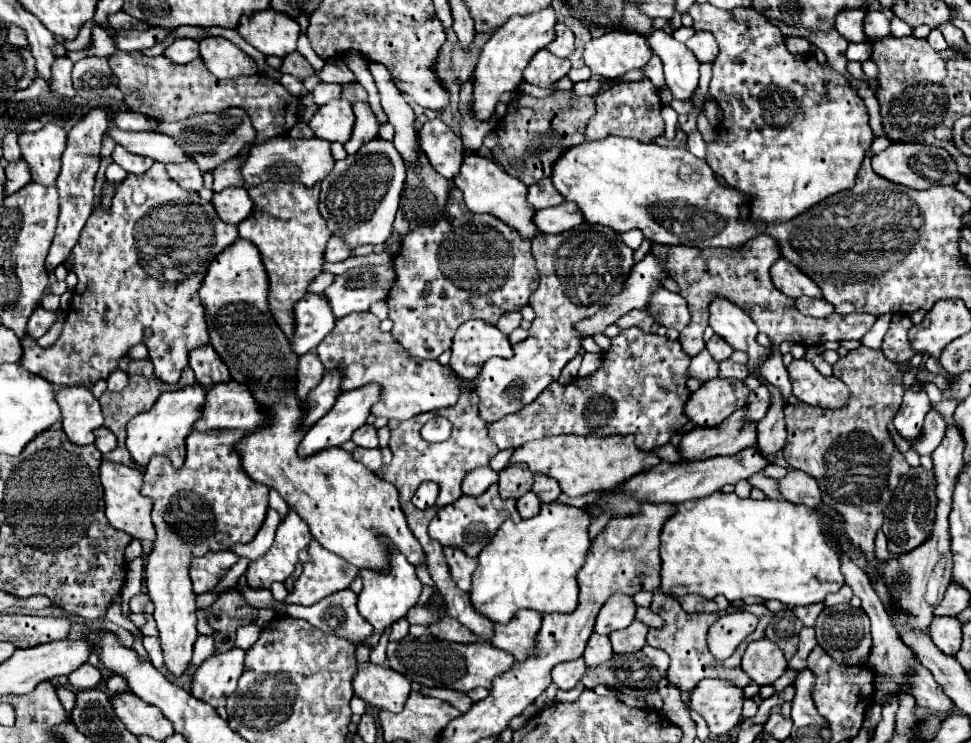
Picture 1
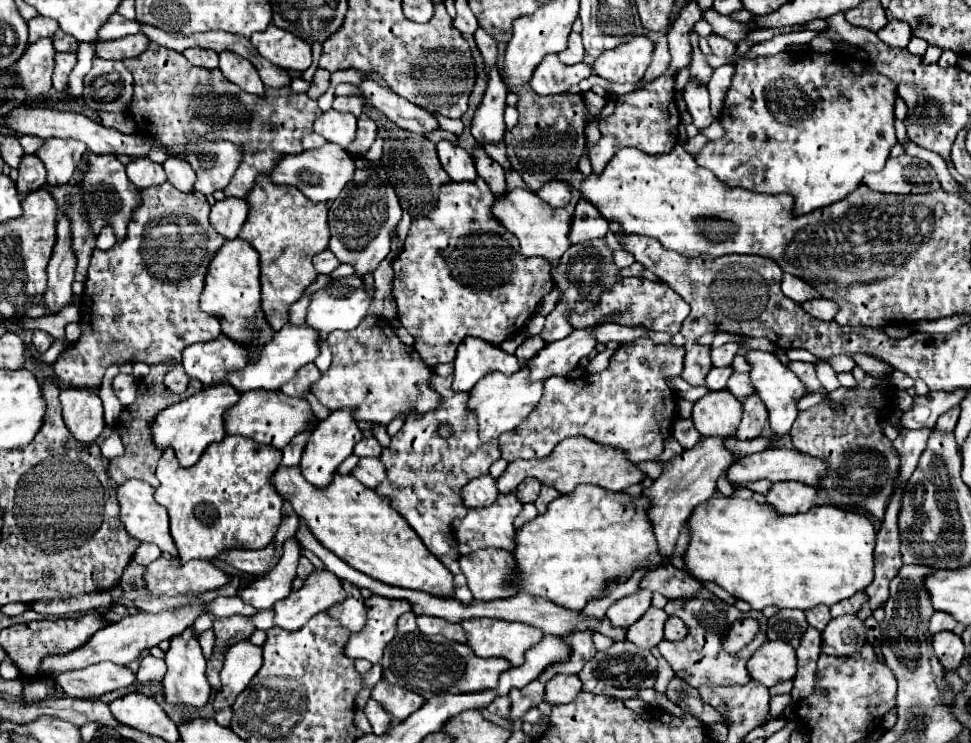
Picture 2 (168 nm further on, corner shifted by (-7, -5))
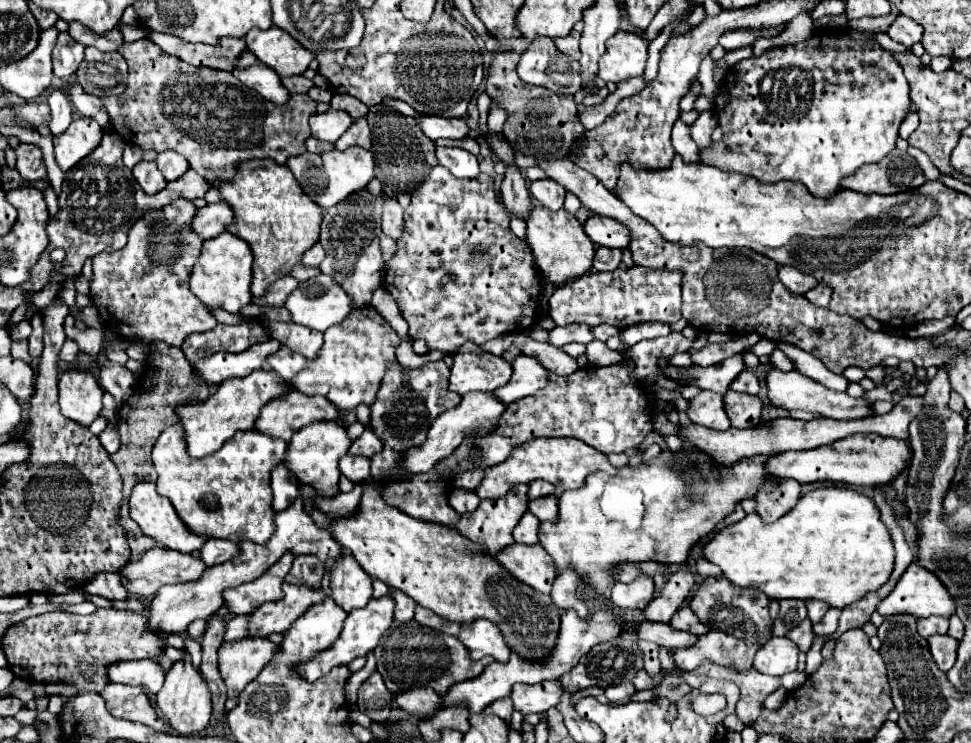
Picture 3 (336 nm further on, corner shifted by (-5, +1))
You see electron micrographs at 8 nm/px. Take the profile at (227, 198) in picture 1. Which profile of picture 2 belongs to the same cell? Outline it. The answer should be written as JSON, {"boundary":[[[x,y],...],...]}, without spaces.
{"boundary":[[[225,198],[211,206],[211,224],[217,228],[221,236],[233,240],[239,236],[249,214],[249,204],[237,198]]]}

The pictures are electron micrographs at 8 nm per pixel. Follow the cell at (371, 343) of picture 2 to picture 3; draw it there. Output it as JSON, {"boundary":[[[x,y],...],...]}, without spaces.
{"boundary":[[[375,308],[353,310],[341,324],[331,326],[325,332],[325,342],[317,354],[317,360],[309,360],[307,366],[295,374],[291,384],[303,394],[321,394],[341,410],[353,410],[359,404],[371,406],[375,402],[375,390],[385,374],[385,362],[395,360],[395,346],[399,336],[395,330],[375,330]]]}

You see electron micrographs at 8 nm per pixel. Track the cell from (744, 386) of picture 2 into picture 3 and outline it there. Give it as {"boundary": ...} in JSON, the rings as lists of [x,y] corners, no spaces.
{"boundary":[[[743,370],[743,374],[739,374],[739,378],[735,378],[735,382],[731,382],[729,386],[735,392],[747,392],[747,394],[759,394],[759,380],[753,372]]]}

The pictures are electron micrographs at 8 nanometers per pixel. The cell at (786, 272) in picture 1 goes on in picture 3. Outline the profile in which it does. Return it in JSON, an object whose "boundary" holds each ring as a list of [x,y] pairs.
{"boundary":[[[781,266],[779,268],[779,280],[787,286],[787,290],[791,290],[793,294],[805,294],[811,288],[817,286],[817,280],[811,274],[803,274],[797,268],[791,266]]]}

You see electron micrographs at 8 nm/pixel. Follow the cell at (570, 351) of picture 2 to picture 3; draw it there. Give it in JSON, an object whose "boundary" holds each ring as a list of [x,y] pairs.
{"boundary":[[[517,356],[513,360],[513,374],[511,380],[501,386],[499,390],[495,390],[495,398],[499,398],[499,402],[503,404],[511,404],[515,400],[521,400],[525,396],[535,394],[537,390],[541,390],[547,384],[547,370],[541,366],[539,360],[531,358],[531,356]]]}

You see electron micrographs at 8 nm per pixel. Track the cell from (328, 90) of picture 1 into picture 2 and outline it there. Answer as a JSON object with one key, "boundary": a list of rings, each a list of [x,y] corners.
{"boundary":[[[335,96],[333,108],[337,112],[351,112],[351,114],[359,116],[361,108],[363,108],[363,100],[359,96]]]}

